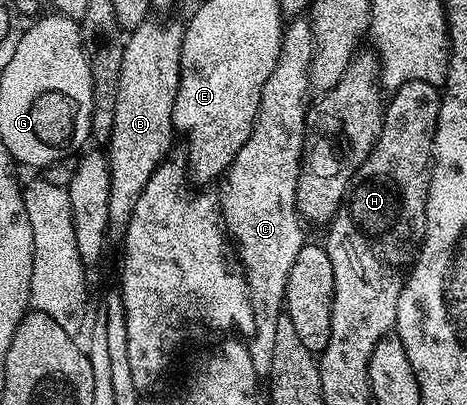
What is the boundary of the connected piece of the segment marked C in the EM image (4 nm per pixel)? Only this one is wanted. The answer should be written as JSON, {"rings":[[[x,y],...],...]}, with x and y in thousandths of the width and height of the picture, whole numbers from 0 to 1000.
{"rings":[[[653,42],[621,44],[602,91],[597,151],[589,170],[580,170],[572,210],[563,210],[537,338],[529,338],[520,368],[503,378],[503,398],[495,398],[471,454],[473,546],[503,612],[505,637],[507,630],[516,637],[512,659],[525,684],[525,706],[533,711],[544,802],[529,854],[552,931],[574,928],[580,911],[589,802],[610,756],[615,684],[632,635],[640,635],[640,615],[649,615],[657,598],[645,563],[649,543],[636,521],[636,449],[645,388],[653,380],[653,289],[666,237],[662,173],[668,138],[668,54]]]}

